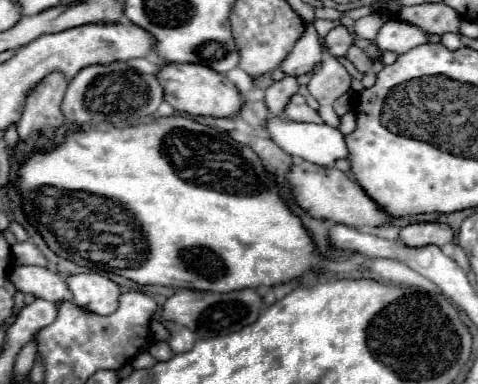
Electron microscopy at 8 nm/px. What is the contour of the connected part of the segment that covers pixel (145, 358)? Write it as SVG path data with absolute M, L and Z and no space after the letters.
M143 352L143 354L139 354L139 356L135 356L133 360L131 360L131 366L133 368L151 368L151 366L155 366L155 358L149 354L149 352Z

